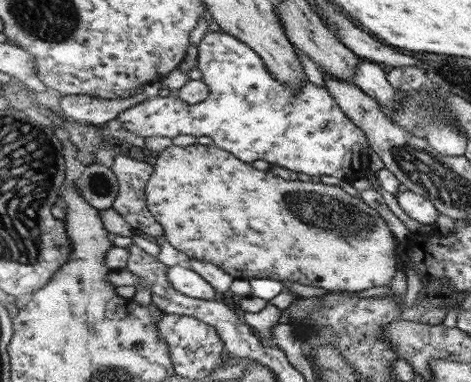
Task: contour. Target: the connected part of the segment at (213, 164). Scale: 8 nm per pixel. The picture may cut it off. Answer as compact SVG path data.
M191 144L187 146L171 146L159 153L157 162L153 166L154 173L150 182L146 185L146 199L149 202L150 211L154 218L164 227L164 236L175 249L182 251L190 258L197 258L201 261L212 263L221 267L234 279L274 279L282 283L297 281L303 285L314 285L332 291L363 291L371 287L389 285L396 272L397 259L395 259L395 246L397 239L393 239L389 227L385 221L377 215L375 209L371 209L367 203L357 196L347 194L343 188L333 185L324 185L318 180L312 181L285 181L275 177L269 170L257 170L252 164L240 160L231 152L215 145Z

